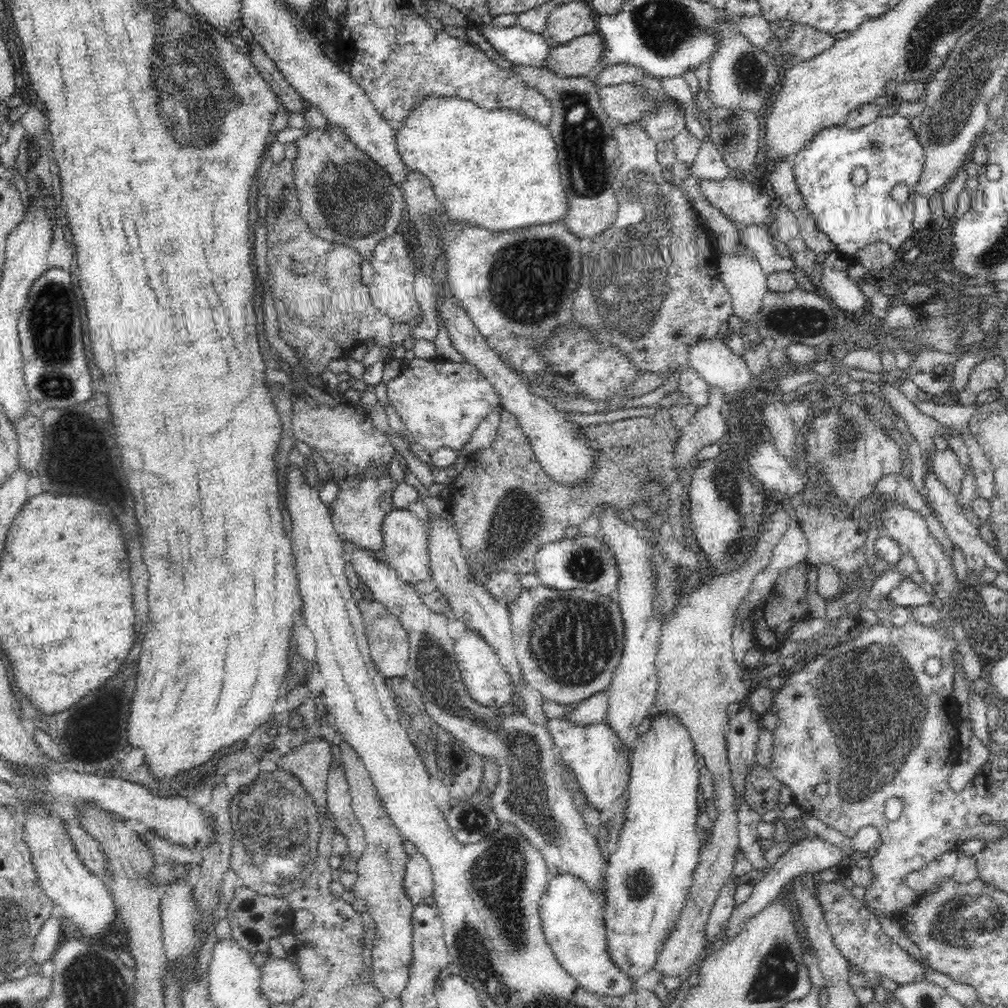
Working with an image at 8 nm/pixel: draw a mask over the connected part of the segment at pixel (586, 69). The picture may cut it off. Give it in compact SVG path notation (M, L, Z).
M596 32L560 43L548 51L545 66L559 77L586 77L602 58L604 42L603 37Z

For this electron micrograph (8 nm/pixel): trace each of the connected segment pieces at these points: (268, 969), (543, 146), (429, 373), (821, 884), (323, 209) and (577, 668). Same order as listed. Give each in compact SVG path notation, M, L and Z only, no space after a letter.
M270 958L260 968L260 986L270 1004L292 1004L304 994L304 979L295 963Z
M427 96L424 100L418 101L417 105L409 112L409 115L403 120L401 127L396 125L395 141L398 154L402 158L402 163L406 165L408 171L414 171L430 181L437 198L447 211L447 216L454 220L454 223L464 226L484 227L490 231L502 232L510 231L530 226L540 226L540 224L552 224L558 222L568 212L568 197L566 190L561 184L560 164L558 163L557 150L555 142L552 140L551 132L546 126L539 122L522 116L515 110L484 110L468 100L462 100L456 97L438 97Z
M416 357L402 368L398 376L387 383L387 400L400 415L411 437L430 455L443 447L460 451L470 442L478 424L488 418L488 414L499 404L495 388L474 365L449 360L434 362Z
M837 879L830 882L817 880L815 897L823 910L824 921L835 945L849 964L855 964L868 975L886 976L898 985L924 981L926 964L910 956L882 931L880 922L867 909L864 899L856 899L852 892Z
M333 124L324 130L307 129L308 134L296 142L297 156L294 165L294 184L298 190L299 209L306 219L311 232L322 241L352 247L362 260L372 260L375 247L384 239L398 233L402 216L407 211L402 188L396 187L386 171L360 152L344 134L344 131Z
M539 586L524 589L518 598L508 604L518 658L524 680L538 692L544 700L552 700L559 705L577 705L586 697L609 690L618 663L624 652L625 628L621 608L614 596L600 596L586 589L558 591Z

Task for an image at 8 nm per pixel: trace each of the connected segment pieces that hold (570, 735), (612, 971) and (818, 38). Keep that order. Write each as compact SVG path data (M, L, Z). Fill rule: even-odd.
M554 718L547 720L546 726L563 764L574 771L584 799L591 808L595 808L600 813L627 791L631 776L632 750L627 750L623 746L617 734L610 729L608 722L576 726L566 718Z
M570 873L550 876L539 904L546 942L563 969L580 987L598 996L622 996L633 992L631 976L620 970L607 951L603 904L590 887Z
M794 23L794 26L789 28L787 38L780 41L779 48L782 52L793 54L796 61L801 62L828 50L835 42L832 34L808 25Z

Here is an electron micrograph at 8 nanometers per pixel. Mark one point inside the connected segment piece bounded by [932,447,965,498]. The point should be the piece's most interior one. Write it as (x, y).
(946, 466)

